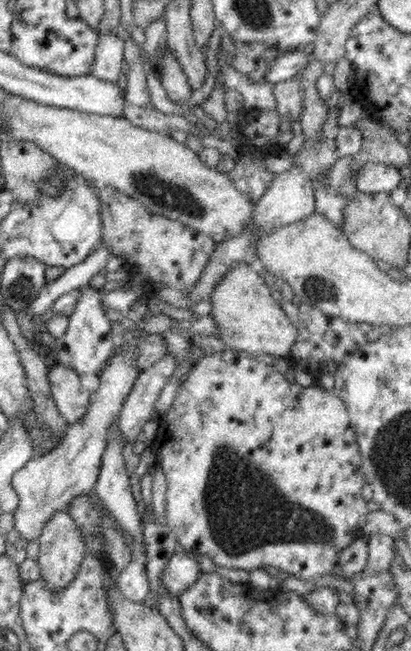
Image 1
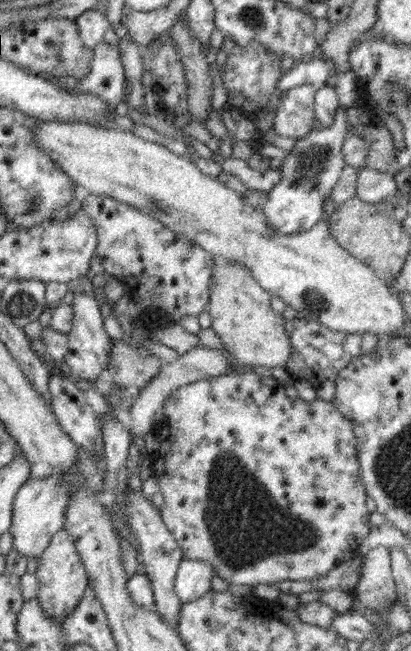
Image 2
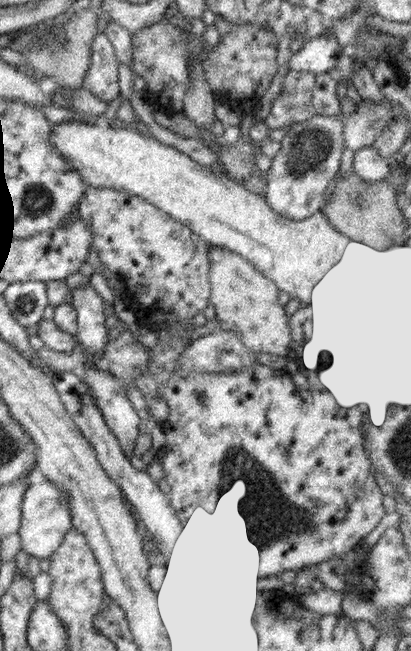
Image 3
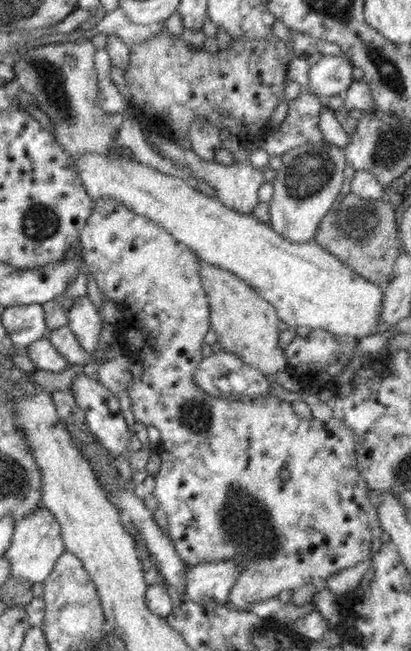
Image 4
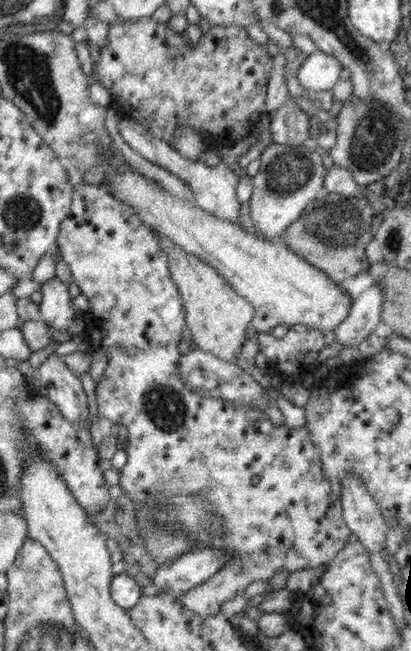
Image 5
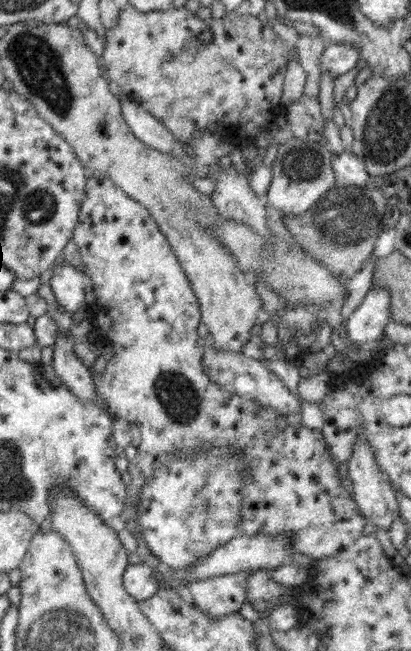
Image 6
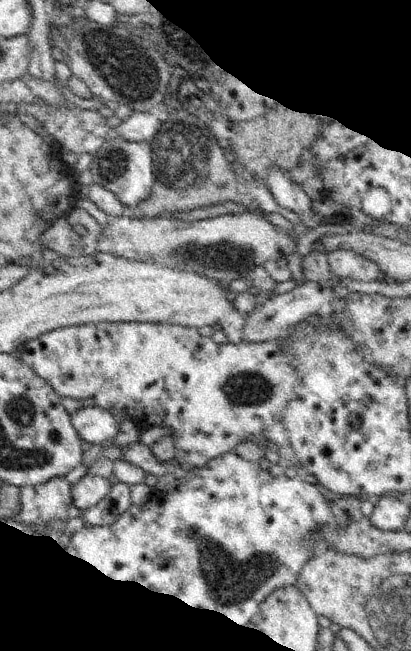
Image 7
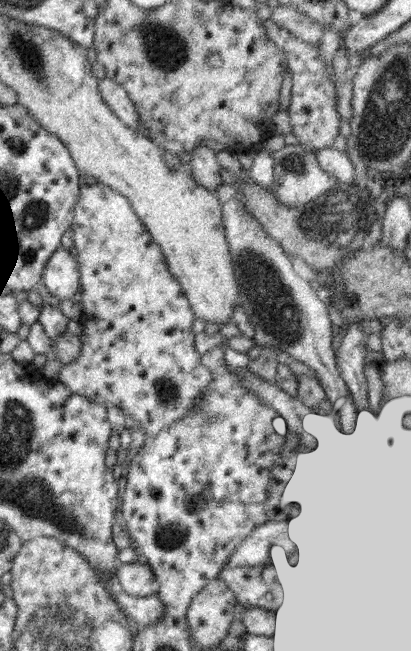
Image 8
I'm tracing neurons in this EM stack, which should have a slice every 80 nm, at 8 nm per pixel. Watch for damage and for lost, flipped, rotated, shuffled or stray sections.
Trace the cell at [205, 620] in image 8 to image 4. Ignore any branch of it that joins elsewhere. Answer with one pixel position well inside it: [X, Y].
[246, 481]

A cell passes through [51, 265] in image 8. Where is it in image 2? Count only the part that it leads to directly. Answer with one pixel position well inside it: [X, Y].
[89, 347]

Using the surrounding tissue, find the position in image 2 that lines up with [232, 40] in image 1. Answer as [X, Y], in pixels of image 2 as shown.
[234, 53]

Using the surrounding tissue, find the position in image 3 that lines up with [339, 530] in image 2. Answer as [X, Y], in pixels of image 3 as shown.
[354, 514]

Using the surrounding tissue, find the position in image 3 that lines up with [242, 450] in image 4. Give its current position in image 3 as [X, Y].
[242, 427]

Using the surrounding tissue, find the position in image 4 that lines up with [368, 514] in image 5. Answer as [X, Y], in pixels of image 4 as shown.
[399, 513]

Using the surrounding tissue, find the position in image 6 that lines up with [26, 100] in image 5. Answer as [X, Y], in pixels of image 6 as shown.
[41, 93]

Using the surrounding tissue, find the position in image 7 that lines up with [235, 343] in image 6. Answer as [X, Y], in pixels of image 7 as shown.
[236, 309]

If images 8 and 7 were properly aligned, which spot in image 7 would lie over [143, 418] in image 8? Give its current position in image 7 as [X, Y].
[253, 426]

